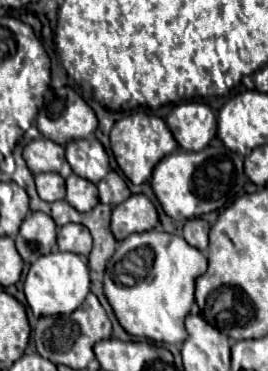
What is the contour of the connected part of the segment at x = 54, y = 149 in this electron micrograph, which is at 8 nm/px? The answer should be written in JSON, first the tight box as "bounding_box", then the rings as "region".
{"bounding_box":[23,139,65,173],"region":[[[35,139],[23,149],[23,159],[31,173],[59,173],[65,163],[65,149],[51,139]]]}

